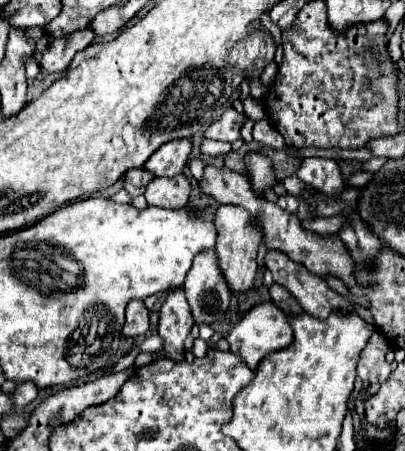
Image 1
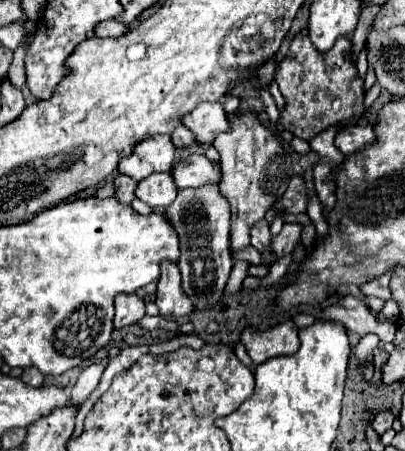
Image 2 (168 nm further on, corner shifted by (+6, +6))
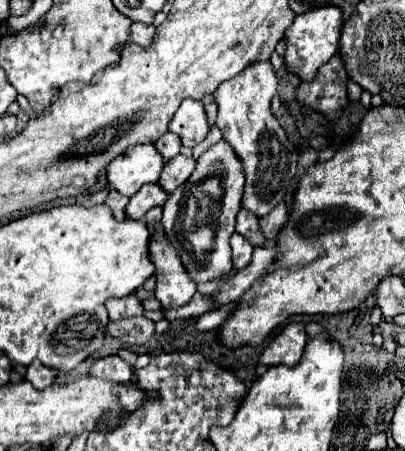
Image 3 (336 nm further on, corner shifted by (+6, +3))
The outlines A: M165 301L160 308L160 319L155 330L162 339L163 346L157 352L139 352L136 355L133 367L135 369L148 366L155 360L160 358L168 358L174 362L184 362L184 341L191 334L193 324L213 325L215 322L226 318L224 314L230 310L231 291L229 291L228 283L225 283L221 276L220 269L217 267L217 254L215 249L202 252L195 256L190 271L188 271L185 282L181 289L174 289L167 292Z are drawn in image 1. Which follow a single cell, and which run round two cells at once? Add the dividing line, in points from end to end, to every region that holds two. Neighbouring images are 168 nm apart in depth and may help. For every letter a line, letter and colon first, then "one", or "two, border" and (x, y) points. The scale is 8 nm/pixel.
A: two, border (182, 288), (188, 306), (194, 323)

